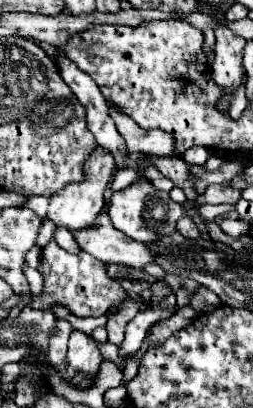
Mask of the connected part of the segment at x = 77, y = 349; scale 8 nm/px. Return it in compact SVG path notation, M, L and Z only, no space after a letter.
M72 331L68 355L66 355L68 371L62 375L62 379L66 383L72 383L72 377L76 373L96 375L100 369L100 363L102 363L102 355L100 355L94 339L82 331Z

